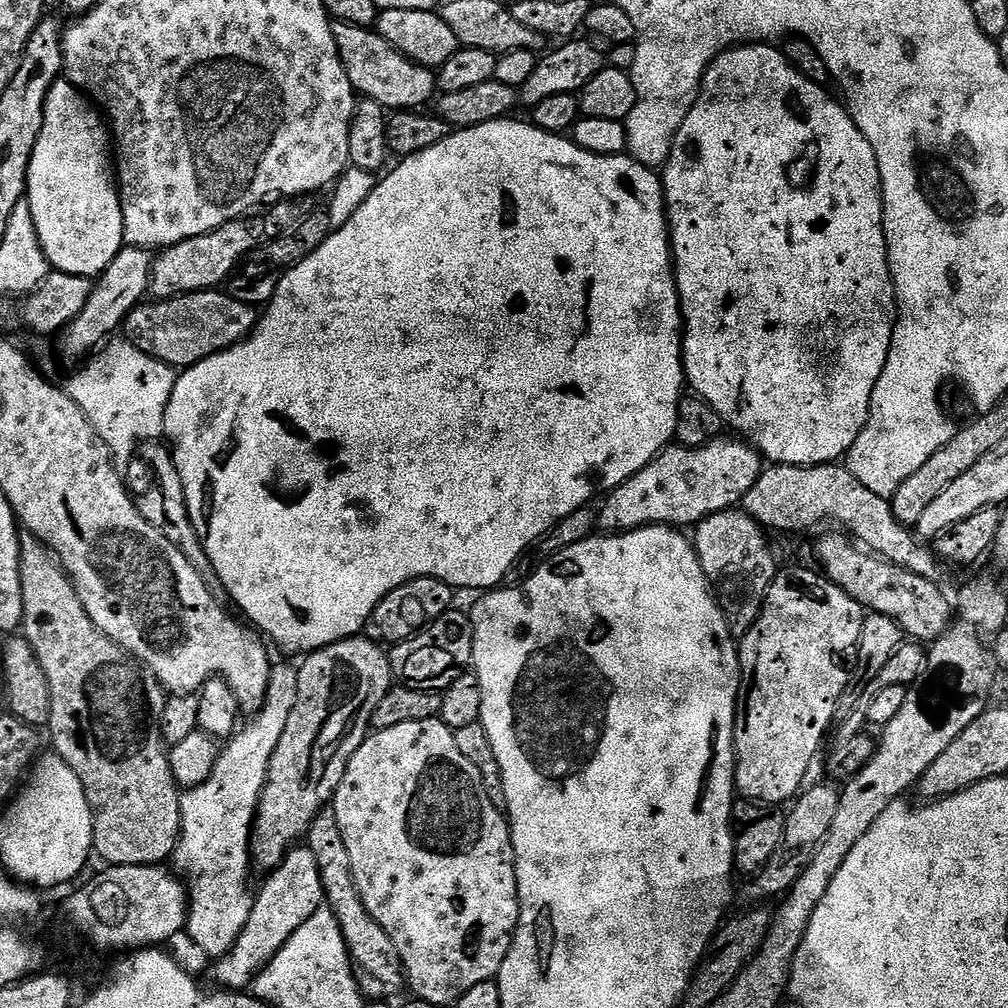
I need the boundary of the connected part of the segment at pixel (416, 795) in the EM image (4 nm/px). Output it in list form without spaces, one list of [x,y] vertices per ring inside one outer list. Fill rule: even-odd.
[[[440,718],[398,722],[398,726],[373,731],[364,739],[362,746],[354,750],[354,758],[350,758],[346,774],[342,774],[342,782],[338,782],[338,790],[330,806],[338,818],[338,826],[342,829],[346,851],[350,853],[350,866],[360,897],[374,922],[378,922],[378,926],[382,926],[382,930],[390,934],[390,942],[394,942],[404,967],[407,987],[412,987],[411,995],[434,1006],[455,1005],[462,998],[462,994],[470,990],[470,986],[478,986],[478,982],[496,980],[512,945],[516,927],[520,924],[520,895],[516,881],[512,829],[505,813],[496,808],[494,802],[490,802],[490,794],[486,794],[486,786],[482,782],[482,774],[478,774],[478,766],[474,766],[474,762],[470,762],[470,758],[466,758],[466,754],[458,750],[455,731]]]

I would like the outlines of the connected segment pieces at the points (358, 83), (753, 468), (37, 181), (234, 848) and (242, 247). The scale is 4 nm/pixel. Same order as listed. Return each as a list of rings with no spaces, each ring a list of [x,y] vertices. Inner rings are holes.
[[[333,23],[332,33],[342,66],[353,89],[361,97],[378,102],[386,110],[420,110],[438,92],[438,76],[431,68],[406,58],[372,28]],[[432,96],[432,97],[431,97]]]
[[[715,438],[696,448],[669,446],[659,452],[645,468],[638,470],[638,474],[634,474],[603,497],[604,505],[598,508],[599,527],[605,533],[615,534],[626,532],[629,528],[642,528],[646,524],[695,526],[714,512],[724,512],[727,508],[737,507],[750,490],[750,486],[758,482],[762,471],[762,456],[753,445],[743,439],[724,439]]]
[[[67,78],[56,80],[54,86],[50,86],[50,94],[46,98],[42,130],[30,158],[26,199],[30,214],[34,214],[34,226],[38,230],[42,250],[49,265],[57,272],[99,277],[106,266],[114,262],[120,249],[125,247],[124,215],[117,188],[118,180],[114,175],[113,144],[109,125],[97,105]]]
[[[277,663],[273,667],[272,677],[268,679],[268,695],[257,711],[261,712],[252,720],[252,736],[233,735],[220,753],[214,774],[210,774],[210,778],[206,778],[206,782],[198,787],[187,789],[180,798],[180,841],[176,843],[176,851],[170,860],[175,871],[186,881],[190,893],[186,909],[186,936],[188,932],[189,938],[211,958],[222,957],[231,950],[250,918],[254,899],[253,889],[248,889],[248,871],[253,871],[254,868],[250,851],[252,826],[256,808],[260,805],[260,795],[268,780],[270,760],[274,758],[274,750],[278,750],[278,742],[282,742],[282,734],[285,733],[286,724],[290,722],[290,714],[294,710],[298,696],[296,673],[297,669],[293,665],[291,668],[288,664]]]
[[[284,198],[273,203],[267,209],[261,224],[251,228],[247,219],[231,220],[214,231],[177,244],[171,244],[163,249],[152,261],[150,273],[150,292],[155,299],[169,300],[171,296],[184,296],[188,292],[216,290],[227,281],[228,277],[237,271],[236,263],[247,252],[252,252],[260,243],[277,240],[281,234],[297,223],[296,208],[291,199]]]

